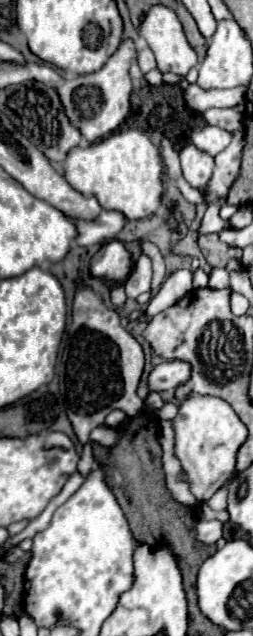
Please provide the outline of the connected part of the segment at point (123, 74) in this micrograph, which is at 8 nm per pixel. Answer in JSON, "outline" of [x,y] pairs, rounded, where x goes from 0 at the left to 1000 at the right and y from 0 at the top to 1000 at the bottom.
{"outline":[[[490,61],[474,77],[427,93],[427,99],[395,112],[356,118],[277,118],[229,140],[269,187],[285,190],[292,200],[316,203],[332,219],[348,219],[356,225],[474,203],[514,187],[522,127],[506,118],[506,105],[530,90],[538,90],[530,68],[514,61]]]}

